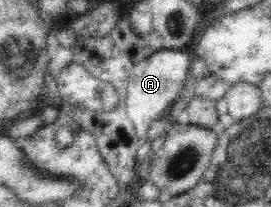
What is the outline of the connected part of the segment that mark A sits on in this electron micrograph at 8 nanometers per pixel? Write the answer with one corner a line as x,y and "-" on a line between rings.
161,48
138,62
130,72
125,92
126,113
134,124
136,136
143,142
152,142
147,138
149,126
154,120
166,115
183,90
184,82
190,74
190,64
193,58
194,53
189,48
184,50

